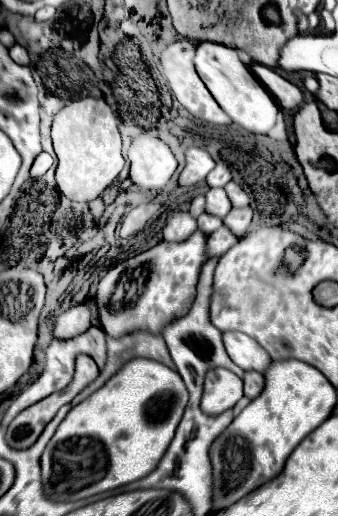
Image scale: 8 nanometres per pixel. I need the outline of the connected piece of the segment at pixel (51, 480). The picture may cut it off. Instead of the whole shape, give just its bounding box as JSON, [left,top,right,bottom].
[42,358,188,500]

